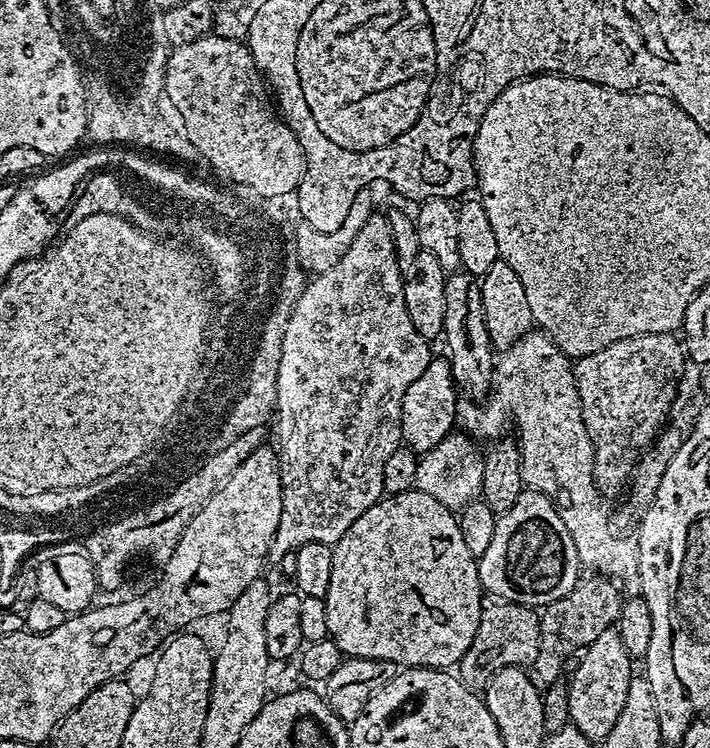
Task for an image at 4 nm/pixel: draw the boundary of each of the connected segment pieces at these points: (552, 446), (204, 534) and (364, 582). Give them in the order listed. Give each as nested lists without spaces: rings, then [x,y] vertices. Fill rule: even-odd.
[[[529,330],[495,357],[491,383],[490,395],[483,403],[477,406],[468,402],[459,409],[459,427],[469,436],[481,438],[498,431],[512,416],[520,435],[523,483],[552,499],[558,518],[566,522],[566,530],[574,538],[581,562],[593,564],[593,569],[605,577],[616,578],[630,544],[612,533],[610,512],[600,505],[602,497],[592,473],[592,443],[582,418],[573,361],[546,333]]]
[[[263,446],[254,450],[238,467],[231,469],[227,479],[216,488],[209,500],[186,526],[177,548],[163,561],[165,564],[162,565],[162,571],[168,575],[168,582],[186,582],[184,570],[200,570],[200,574],[196,574],[200,576],[200,582],[206,582],[208,578],[208,582],[236,580],[236,586],[242,586],[240,580],[248,580],[252,584],[261,575],[261,560],[269,557],[281,512],[280,458],[275,447]],[[206,554],[220,554],[220,556],[214,556],[212,560],[208,556],[208,566],[210,562],[214,562],[214,566],[208,568],[208,576],[206,576]]]
[[[415,490],[393,492],[377,500],[374,506],[370,506],[370,510],[363,512],[354,522],[354,526],[350,526],[350,530],[346,530],[346,534],[342,534],[342,538],[334,545],[332,565],[330,566],[330,586],[323,598],[326,606],[326,626],[329,637],[345,657],[357,656],[358,658],[382,660],[388,666],[400,664],[396,666],[448,670],[459,665],[462,654],[466,654],[466,650],[470,650],[470,642],[474,642],[474,634],[478,630],[482,599],[478,560],[477,557],[470,554],[470,549],[467,548],[466,542],[462,538],[460,521],[453,509],[442,506],[442,502],[438,502],[438,498],[430,498],[430,494],[422,494]]]

